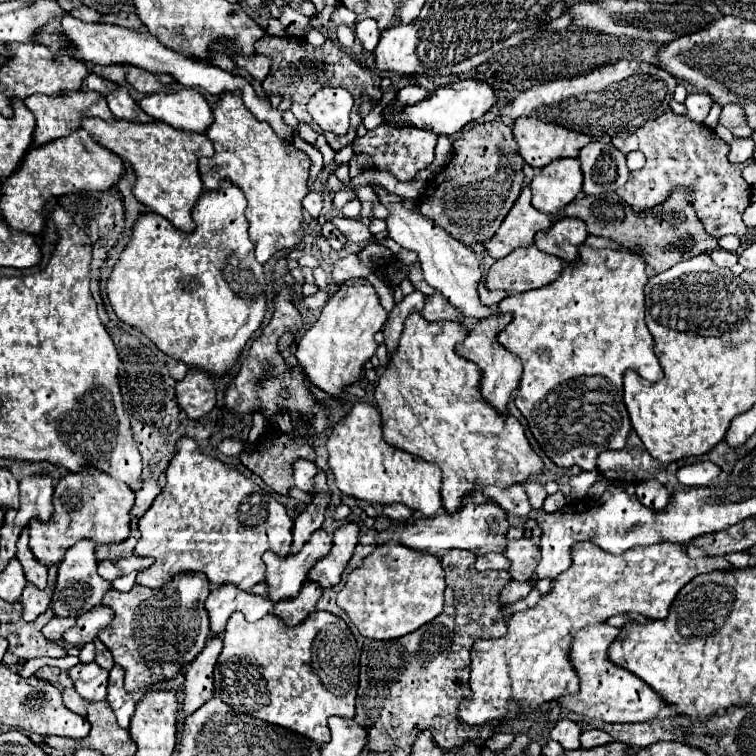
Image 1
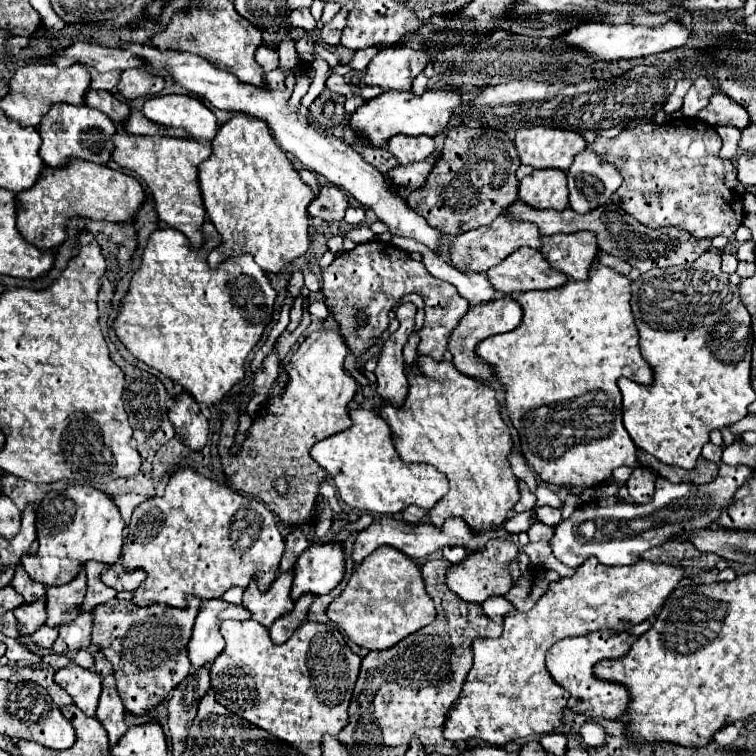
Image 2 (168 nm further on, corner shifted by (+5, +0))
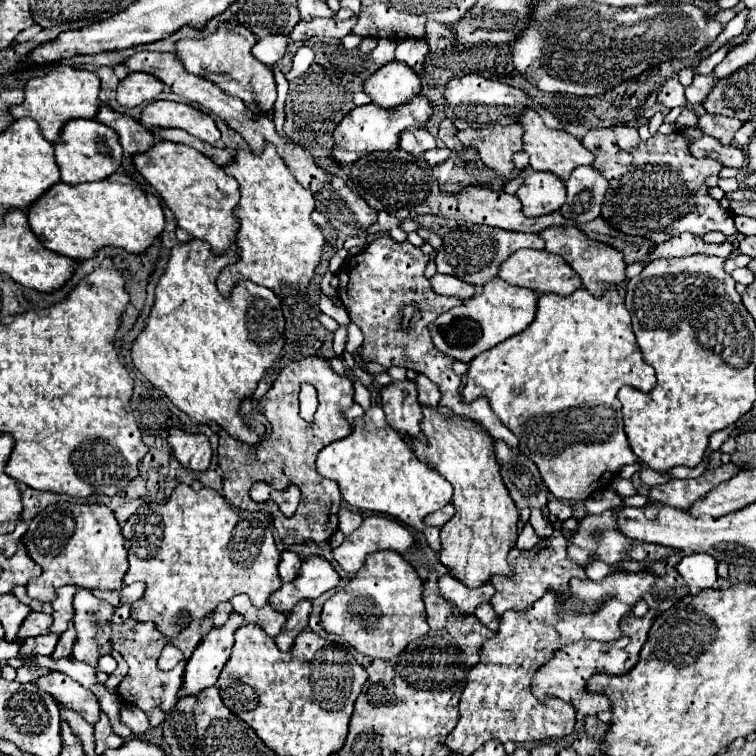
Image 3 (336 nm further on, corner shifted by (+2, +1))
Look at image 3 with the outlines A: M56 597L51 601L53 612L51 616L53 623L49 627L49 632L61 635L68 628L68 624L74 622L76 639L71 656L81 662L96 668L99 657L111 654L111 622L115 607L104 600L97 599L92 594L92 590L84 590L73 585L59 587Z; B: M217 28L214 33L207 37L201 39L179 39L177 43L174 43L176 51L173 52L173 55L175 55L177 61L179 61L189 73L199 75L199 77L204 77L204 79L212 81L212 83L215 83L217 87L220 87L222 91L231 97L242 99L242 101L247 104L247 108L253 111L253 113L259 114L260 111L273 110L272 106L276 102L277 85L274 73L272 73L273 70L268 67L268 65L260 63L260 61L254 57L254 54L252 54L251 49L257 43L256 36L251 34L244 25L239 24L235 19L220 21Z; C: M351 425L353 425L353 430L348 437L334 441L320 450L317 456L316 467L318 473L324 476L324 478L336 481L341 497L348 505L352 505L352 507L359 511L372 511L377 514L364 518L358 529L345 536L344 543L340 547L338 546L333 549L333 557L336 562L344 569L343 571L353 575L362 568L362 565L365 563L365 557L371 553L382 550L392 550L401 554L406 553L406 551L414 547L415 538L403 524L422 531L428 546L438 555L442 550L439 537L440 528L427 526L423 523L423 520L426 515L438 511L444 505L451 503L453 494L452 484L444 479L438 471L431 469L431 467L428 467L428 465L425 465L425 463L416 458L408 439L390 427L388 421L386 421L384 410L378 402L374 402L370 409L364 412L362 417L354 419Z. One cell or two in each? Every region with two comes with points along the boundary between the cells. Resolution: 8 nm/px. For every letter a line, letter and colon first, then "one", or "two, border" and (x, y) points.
A: two, border (77, 588), (72, 599), (74, 612), (72, 620)
B: one
C: two, border (377, 514), (395, 517), (402, 524)

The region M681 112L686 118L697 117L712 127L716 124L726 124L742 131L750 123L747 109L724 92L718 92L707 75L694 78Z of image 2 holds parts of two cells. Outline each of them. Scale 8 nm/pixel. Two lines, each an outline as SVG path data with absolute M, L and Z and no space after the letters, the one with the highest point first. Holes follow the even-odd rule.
M707 75L695 77L681 107L683 116L686 118L697 117L699 111L709 104L709 99L711 99L715 89L714 83Z
M716 89L709 99L709 104L697 114L697 119L712 127L715 127L716 124L726 124L741 131L750 123L747 109L732 97L727 96L724 92L718 92Z

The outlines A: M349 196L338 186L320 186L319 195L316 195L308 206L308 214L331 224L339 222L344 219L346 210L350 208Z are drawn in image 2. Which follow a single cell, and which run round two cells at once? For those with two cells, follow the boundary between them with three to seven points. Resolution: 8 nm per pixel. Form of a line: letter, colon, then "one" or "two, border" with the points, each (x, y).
A: one

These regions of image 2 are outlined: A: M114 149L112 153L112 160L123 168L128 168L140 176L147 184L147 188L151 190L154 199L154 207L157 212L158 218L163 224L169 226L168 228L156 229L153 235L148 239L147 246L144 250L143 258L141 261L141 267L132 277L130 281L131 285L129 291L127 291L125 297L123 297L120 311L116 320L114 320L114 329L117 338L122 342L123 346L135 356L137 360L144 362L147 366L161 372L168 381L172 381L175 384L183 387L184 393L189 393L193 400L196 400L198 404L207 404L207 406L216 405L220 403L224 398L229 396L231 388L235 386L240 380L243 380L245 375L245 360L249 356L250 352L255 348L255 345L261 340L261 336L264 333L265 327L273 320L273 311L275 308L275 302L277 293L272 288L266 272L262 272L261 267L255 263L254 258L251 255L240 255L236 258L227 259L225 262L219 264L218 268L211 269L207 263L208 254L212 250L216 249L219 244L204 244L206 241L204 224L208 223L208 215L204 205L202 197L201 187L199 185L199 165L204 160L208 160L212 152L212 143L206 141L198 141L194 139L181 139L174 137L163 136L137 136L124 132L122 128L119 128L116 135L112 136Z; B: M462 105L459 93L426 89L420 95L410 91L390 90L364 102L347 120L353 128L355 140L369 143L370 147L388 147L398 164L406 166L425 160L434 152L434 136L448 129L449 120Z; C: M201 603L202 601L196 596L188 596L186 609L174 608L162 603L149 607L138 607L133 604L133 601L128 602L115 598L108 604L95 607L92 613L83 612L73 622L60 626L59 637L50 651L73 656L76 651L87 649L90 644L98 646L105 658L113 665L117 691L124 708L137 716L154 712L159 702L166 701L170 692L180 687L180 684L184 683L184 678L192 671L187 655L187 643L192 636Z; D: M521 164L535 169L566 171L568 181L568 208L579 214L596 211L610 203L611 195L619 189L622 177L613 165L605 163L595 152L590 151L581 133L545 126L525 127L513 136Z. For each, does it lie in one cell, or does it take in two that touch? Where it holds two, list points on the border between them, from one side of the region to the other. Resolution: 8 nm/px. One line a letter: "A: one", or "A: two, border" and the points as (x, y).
A: two, border (168, 228), (174, 227), (180, 231), (193, 245), (199, 246), (203, 244)
B: two, border (432, 137), (425, 134), (397, 134), (387, 141), (386, 146)
C: two, border (92, 613), (90, 637), (92, 643)
D: two, border (587, 148), (572, 160), (568, 171)

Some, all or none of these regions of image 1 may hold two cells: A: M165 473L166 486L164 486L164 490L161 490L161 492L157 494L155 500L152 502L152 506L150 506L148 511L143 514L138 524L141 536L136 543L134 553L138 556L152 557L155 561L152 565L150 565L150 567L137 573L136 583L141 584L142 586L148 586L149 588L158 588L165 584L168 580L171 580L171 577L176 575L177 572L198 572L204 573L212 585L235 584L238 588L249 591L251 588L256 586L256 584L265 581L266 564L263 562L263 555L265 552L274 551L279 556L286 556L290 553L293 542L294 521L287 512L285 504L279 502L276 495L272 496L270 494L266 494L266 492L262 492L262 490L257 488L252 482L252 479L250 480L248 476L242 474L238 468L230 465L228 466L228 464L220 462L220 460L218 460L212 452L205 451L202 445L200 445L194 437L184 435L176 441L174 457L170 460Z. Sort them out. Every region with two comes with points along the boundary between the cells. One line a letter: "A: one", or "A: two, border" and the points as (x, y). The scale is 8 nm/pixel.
A: one

